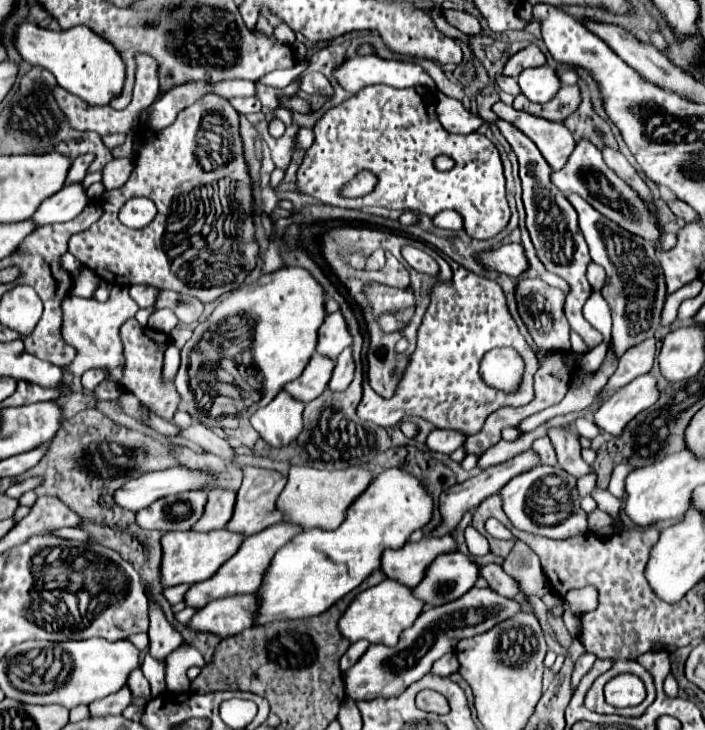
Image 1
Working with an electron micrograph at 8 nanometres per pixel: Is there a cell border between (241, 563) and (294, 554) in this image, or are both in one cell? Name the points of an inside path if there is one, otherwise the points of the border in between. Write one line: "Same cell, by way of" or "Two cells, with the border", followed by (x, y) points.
Two cells, with the border (265, 579), (266, 570), (269, 570), (270, 564), (273, 562), (278, 550), (289, 545), (295, 537), (299, 536)

